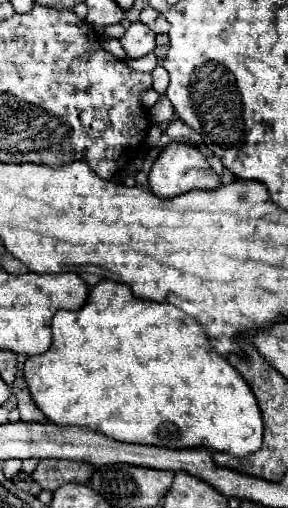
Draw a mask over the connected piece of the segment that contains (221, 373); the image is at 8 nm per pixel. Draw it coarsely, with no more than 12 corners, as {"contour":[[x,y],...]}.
{"contour":[[100,281],[26,359],[50,423],[246,457],[262,415],[196,319]]}

